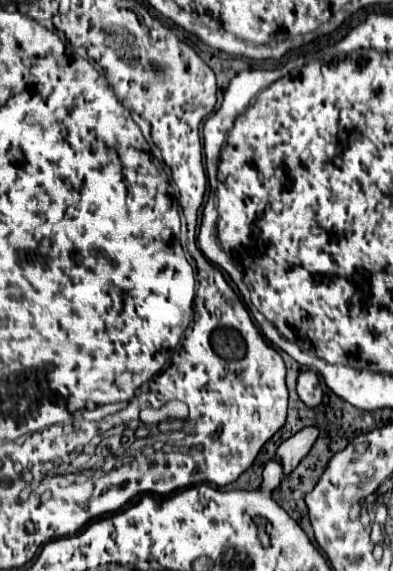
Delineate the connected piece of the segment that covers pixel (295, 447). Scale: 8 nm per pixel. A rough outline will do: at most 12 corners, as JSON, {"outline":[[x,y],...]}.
{"outline":[[316,428],[290,436],[278,446],[274,460],[288,476],[310,452]]}

